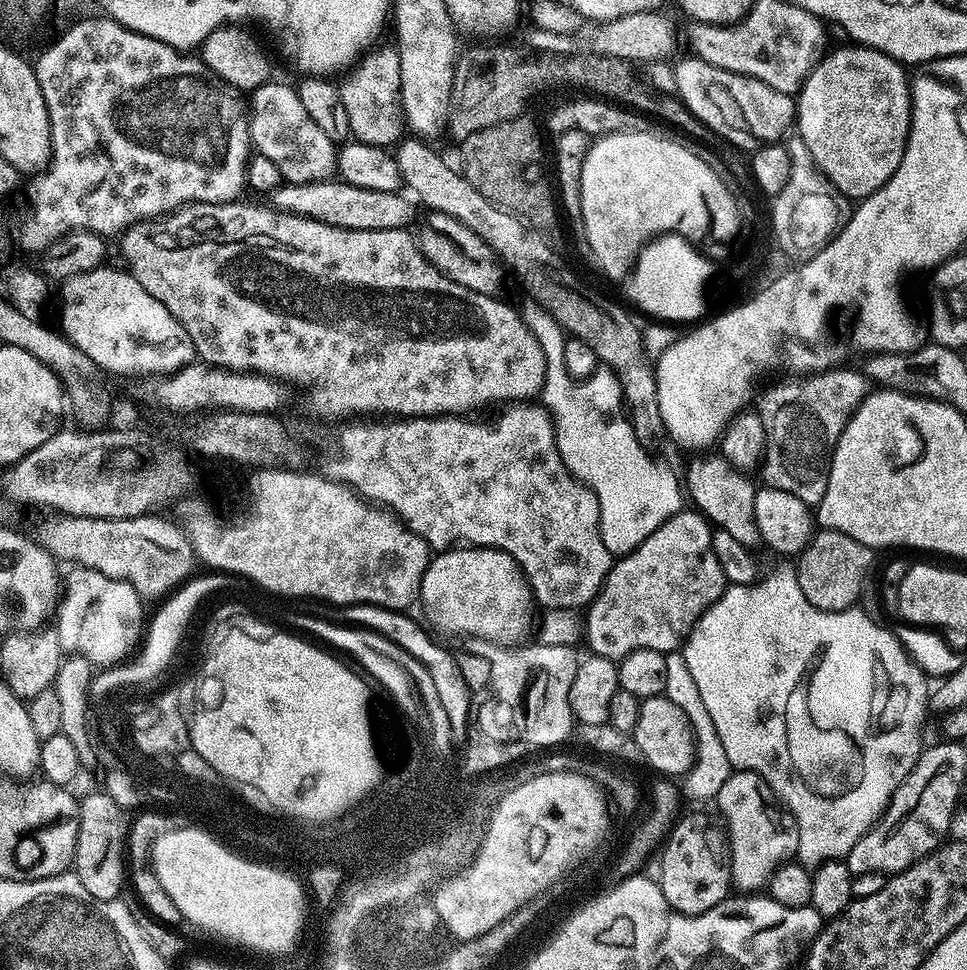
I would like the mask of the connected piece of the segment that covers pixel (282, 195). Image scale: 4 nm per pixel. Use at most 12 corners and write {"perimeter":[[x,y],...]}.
{"perimeter":[[339,178],[281,183],[277,212],[346,230],[408,228],[413,201]]}

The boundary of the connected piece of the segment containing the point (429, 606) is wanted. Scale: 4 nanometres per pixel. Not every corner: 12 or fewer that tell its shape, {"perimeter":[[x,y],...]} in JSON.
{"perimeter":[[497,548],[429,559],[418,604],[444,632],[525,639],[532,589]]}

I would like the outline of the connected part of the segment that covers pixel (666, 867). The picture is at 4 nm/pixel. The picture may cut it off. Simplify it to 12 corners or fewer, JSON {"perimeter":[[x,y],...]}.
{"perimeter":[[681,815],[658,856],[675,912],[697,916],[734,888],[728,833]]}

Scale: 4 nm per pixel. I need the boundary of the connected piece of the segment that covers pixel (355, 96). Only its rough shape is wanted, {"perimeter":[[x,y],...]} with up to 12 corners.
{"perimeter":[[395,47],[365,51],[339,89],[351,135],[387,149],[405,135]]}

